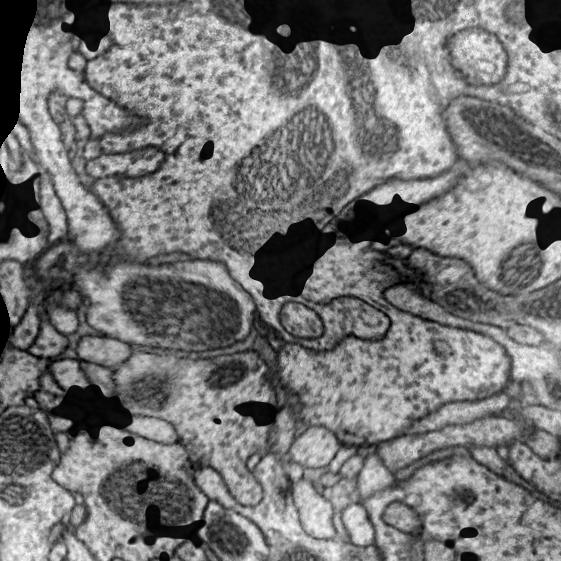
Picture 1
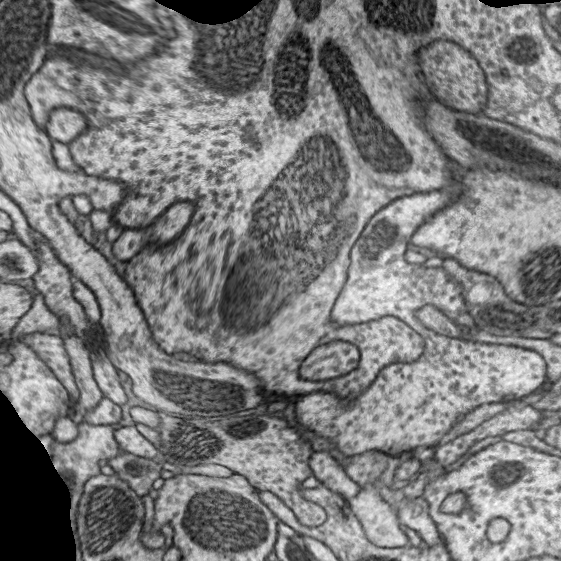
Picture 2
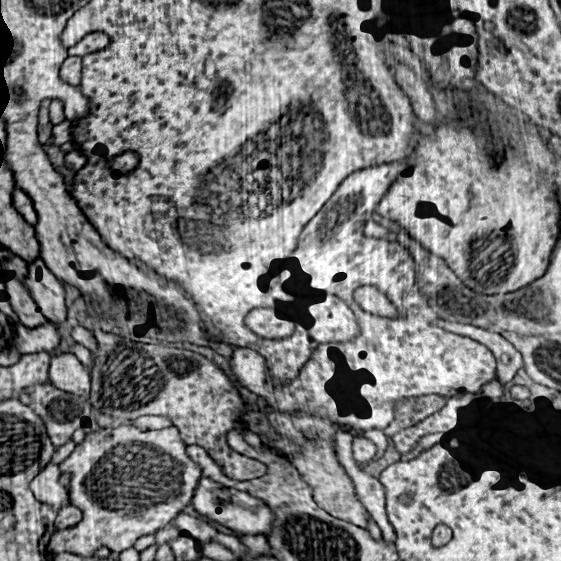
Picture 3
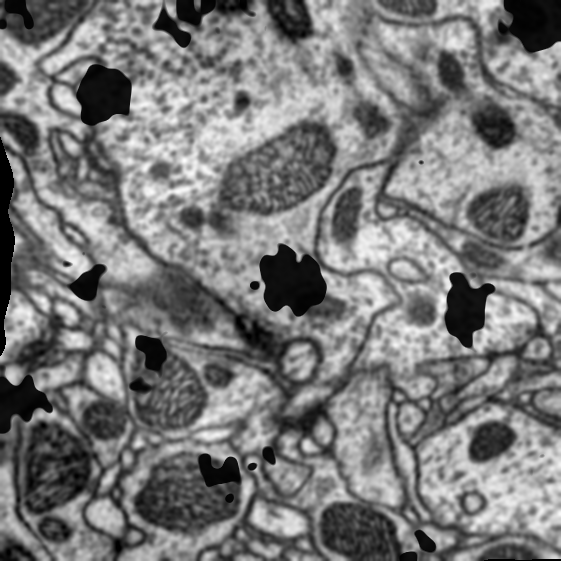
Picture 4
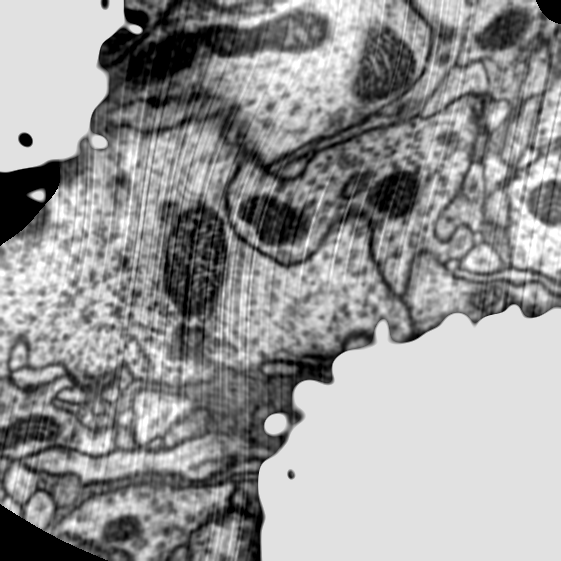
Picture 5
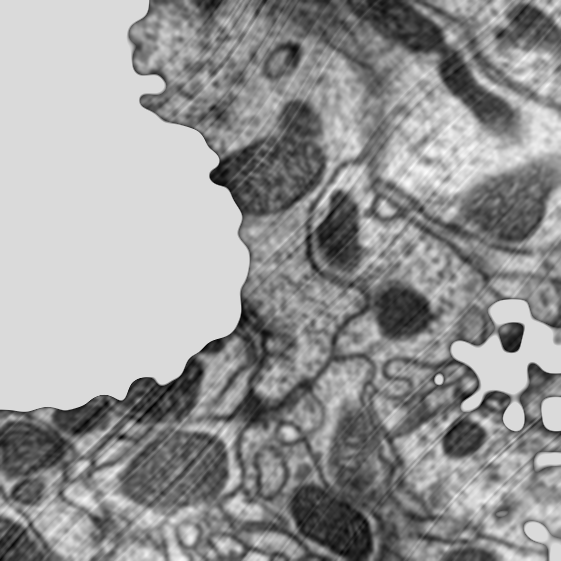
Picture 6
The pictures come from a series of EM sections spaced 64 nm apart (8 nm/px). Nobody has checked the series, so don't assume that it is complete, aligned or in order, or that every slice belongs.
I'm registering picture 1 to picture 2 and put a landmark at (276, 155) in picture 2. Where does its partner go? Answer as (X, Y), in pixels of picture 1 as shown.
(263, 121)

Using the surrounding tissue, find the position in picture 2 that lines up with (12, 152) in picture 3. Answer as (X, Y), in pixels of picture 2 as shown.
(60, 259)

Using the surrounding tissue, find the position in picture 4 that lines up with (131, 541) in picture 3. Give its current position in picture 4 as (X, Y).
(197, 558)

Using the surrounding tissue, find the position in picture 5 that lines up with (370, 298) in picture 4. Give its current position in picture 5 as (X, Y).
(350, 236)

